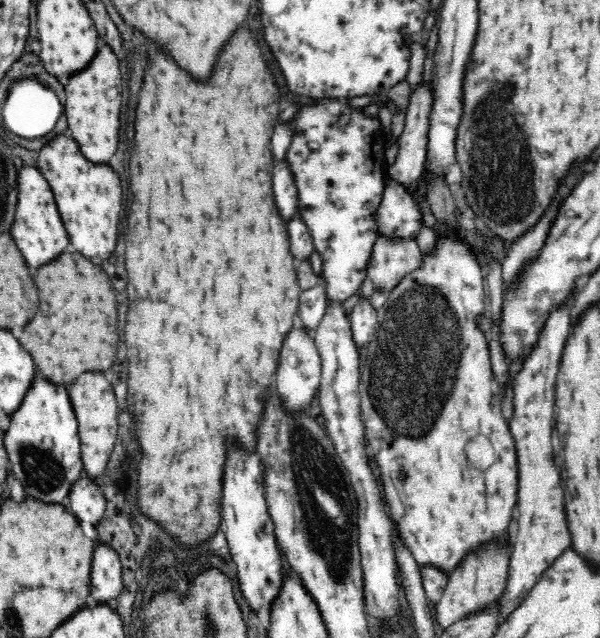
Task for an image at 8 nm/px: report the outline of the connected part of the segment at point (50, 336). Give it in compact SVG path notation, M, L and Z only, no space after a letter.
M62 253L58 259L54 259L48 265L42 265L42 269L36 269L34 275L36 287L40 291L40 311L34 315L34 319L24 327L22 337L18 337L22 341L22 347L32 353L34 363L38 367L38 371L42 371L42 375L46 375L46 379L54 381L56 385L71 384L78 375L86 373L86 371L106 371L114 365L116 361L116 349L118 349L118 313L98 313L102 309L102 299L112 299L114 301L114 293L112 293L112 283L108 279L108 275L100 269L100 265L94 265L90 259L82 257L80 253Z

